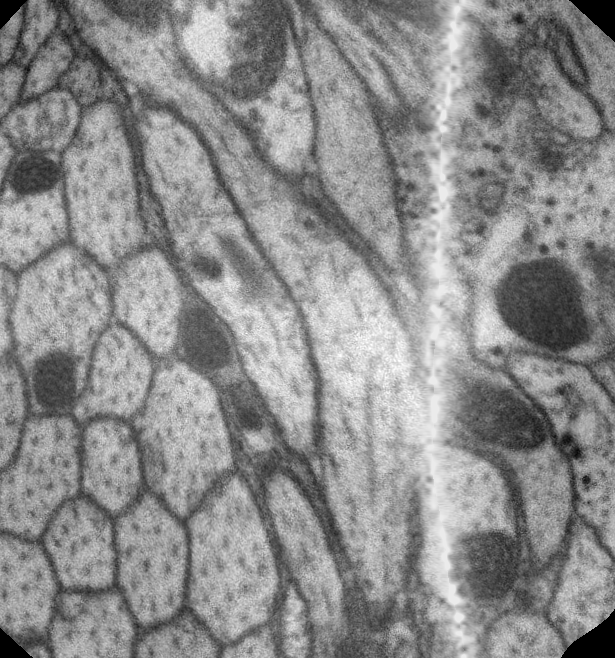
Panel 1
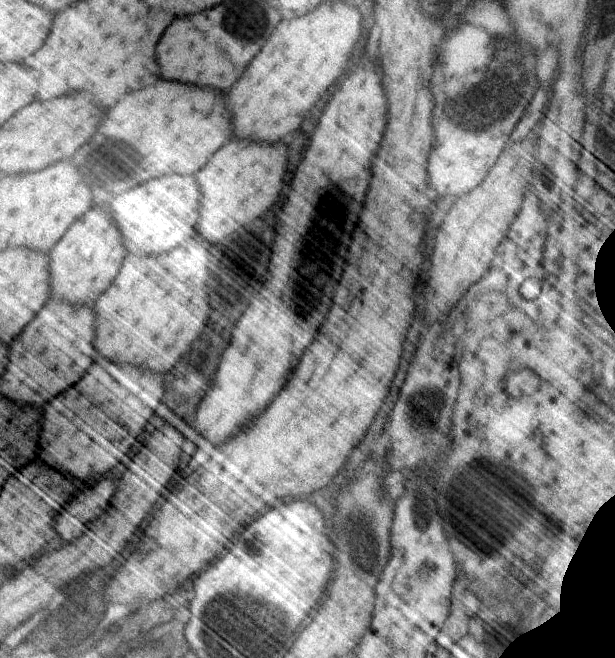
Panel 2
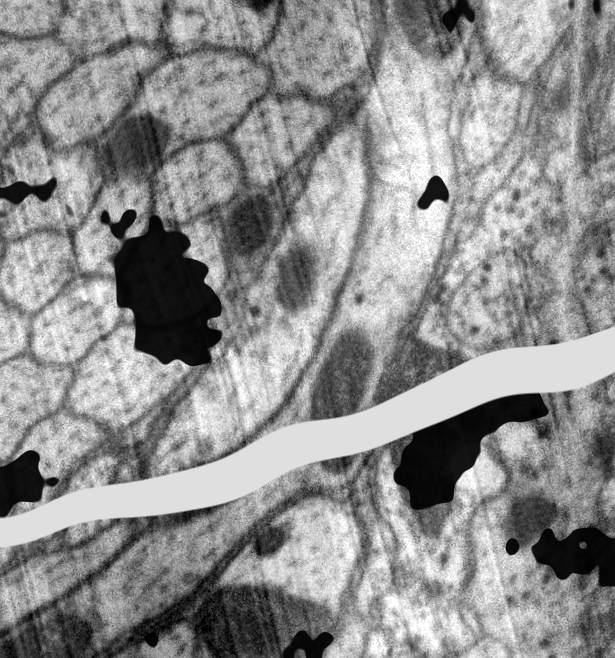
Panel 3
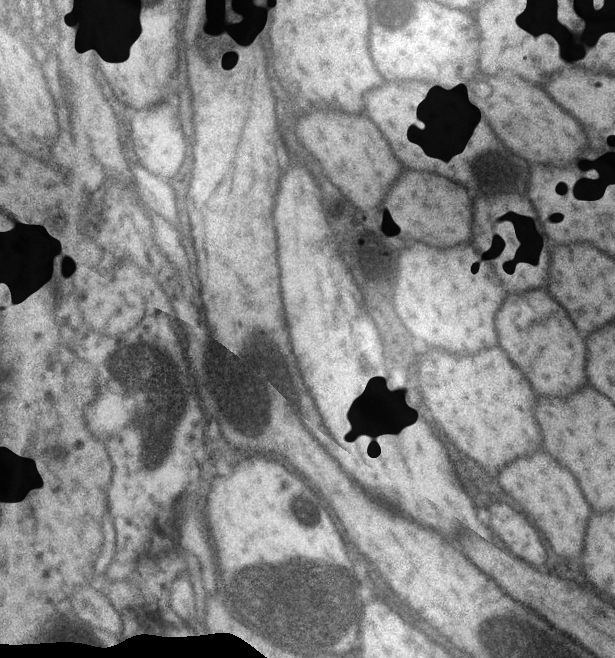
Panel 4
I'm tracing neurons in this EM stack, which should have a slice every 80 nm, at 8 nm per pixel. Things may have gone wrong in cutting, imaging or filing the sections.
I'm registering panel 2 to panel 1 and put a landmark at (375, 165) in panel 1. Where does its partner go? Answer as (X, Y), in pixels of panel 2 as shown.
(480, 259)

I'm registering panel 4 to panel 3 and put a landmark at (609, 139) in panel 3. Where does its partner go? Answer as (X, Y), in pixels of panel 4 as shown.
(43, 148)

